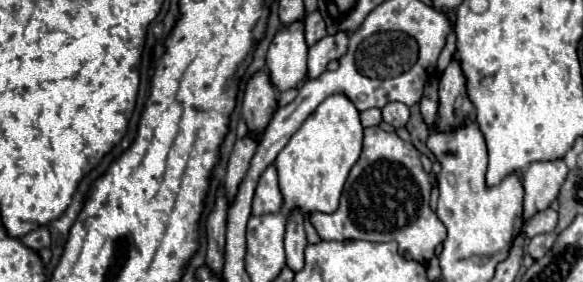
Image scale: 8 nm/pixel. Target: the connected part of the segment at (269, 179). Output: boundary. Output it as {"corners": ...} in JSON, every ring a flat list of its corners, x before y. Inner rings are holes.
{"corners":[[269,166,255,188,253,196,253,206,251,206,251,216,261,216,261,214,277,214,281,212,283,206,283,196,279,192,277,184,277,170,275,166]]}

